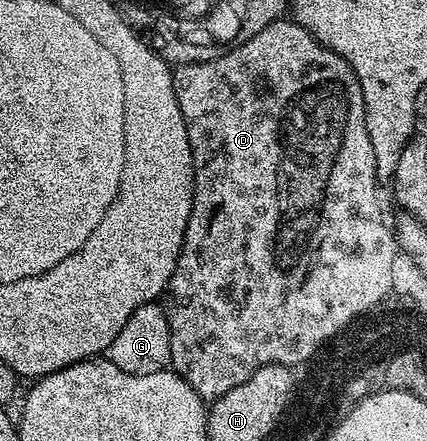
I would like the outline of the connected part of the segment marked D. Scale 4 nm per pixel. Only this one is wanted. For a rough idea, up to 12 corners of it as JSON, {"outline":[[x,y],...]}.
{"outline":[[292,19],[176,65],[163,293],[202,400],[373,304],[359,78]]}

